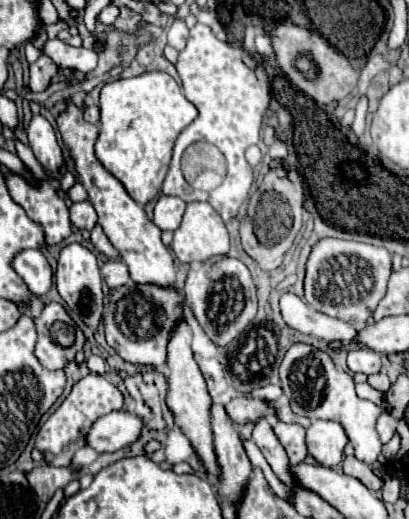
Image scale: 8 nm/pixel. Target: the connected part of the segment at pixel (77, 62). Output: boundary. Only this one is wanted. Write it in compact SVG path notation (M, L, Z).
M51 39L45 43L43 53L47 53L61 69L77 69L81 73L91 73L97 67L97 53L85 47L71 47L63 39Z

